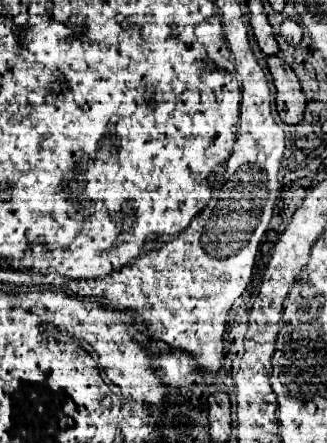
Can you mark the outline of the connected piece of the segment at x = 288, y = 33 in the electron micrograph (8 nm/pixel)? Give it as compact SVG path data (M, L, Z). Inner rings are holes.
M285 20L283 24L281 24L281 38L285 40L285 42L289 42L289 44L295 44L297 46L297 42L301 42L301 28L299 28L299 24L297 22L293 22L293 20Z

